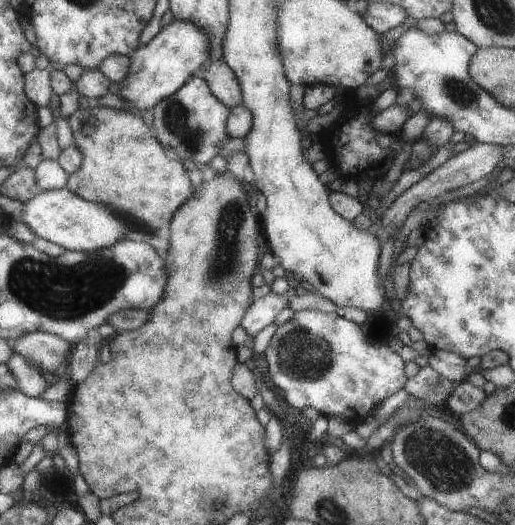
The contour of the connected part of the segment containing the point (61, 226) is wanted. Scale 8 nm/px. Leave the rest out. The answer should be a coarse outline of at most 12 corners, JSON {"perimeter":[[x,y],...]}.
{"perimeter":[[65,187],[23,203],[21,222],[66,251],[101,251],[131,231]]}

